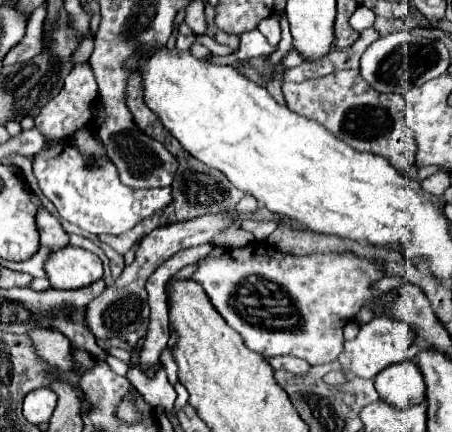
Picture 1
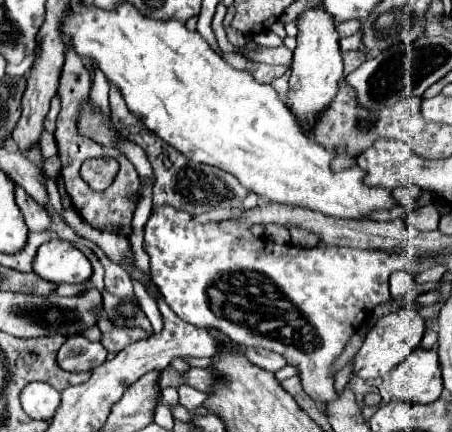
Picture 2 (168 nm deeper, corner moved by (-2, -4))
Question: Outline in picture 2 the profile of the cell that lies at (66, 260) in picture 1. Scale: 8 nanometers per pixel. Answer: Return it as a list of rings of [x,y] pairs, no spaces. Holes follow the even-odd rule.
[[[51,240],[39,246],[33,260],[33,272],[55,284],[81,284],[93,274],[91,264],[83,252],[63,240]]]

